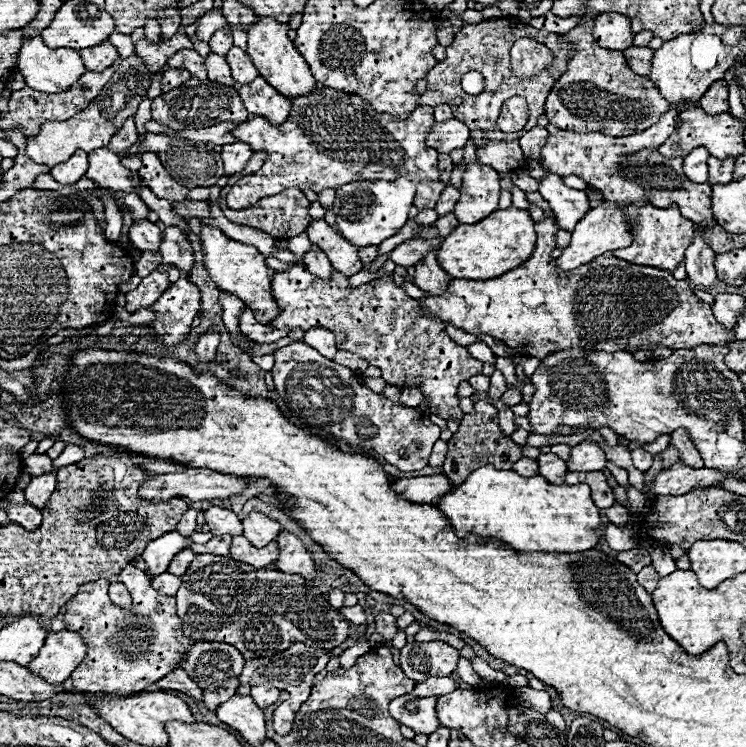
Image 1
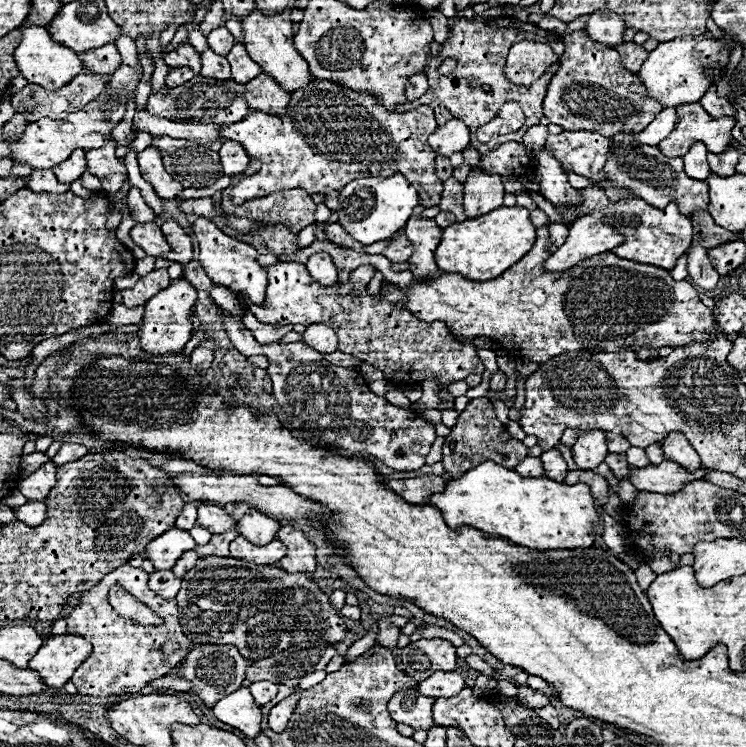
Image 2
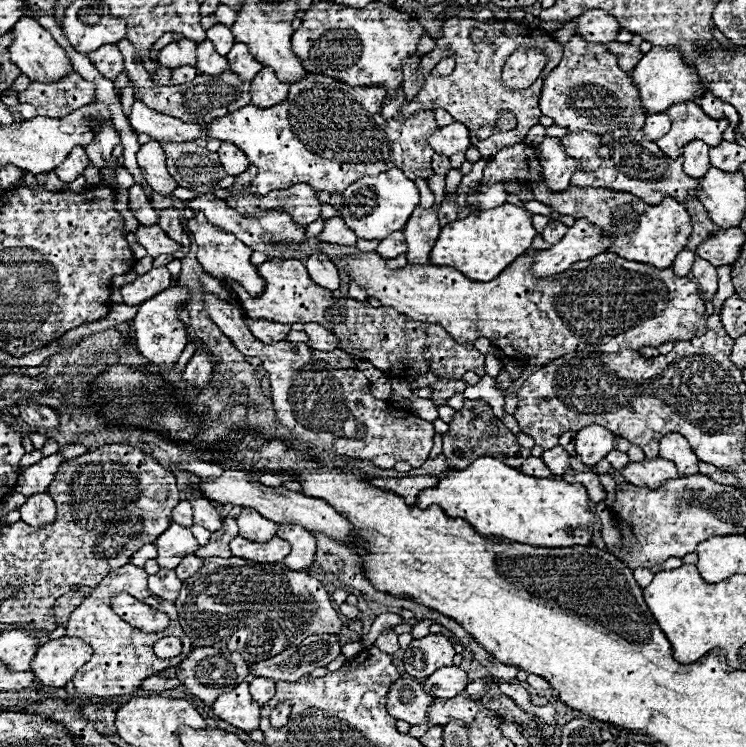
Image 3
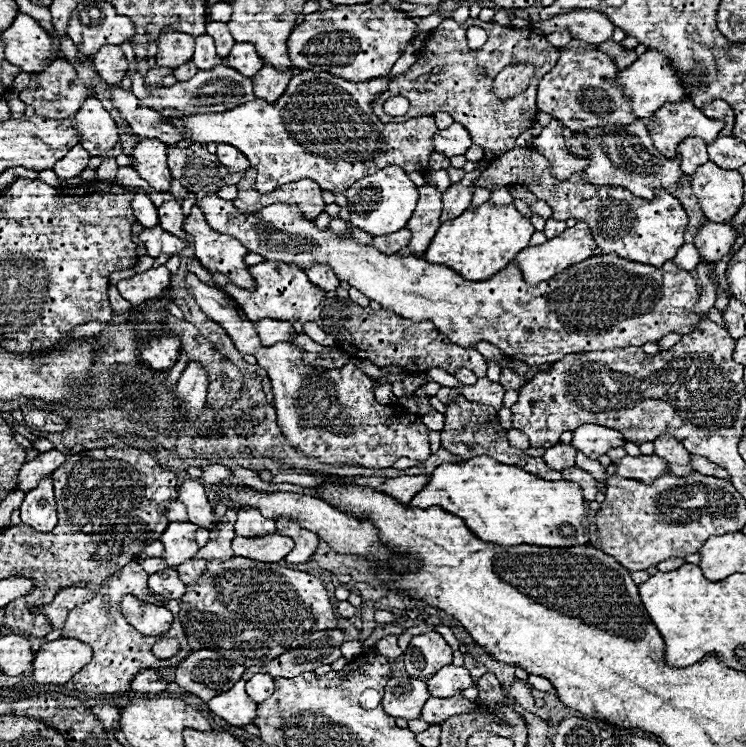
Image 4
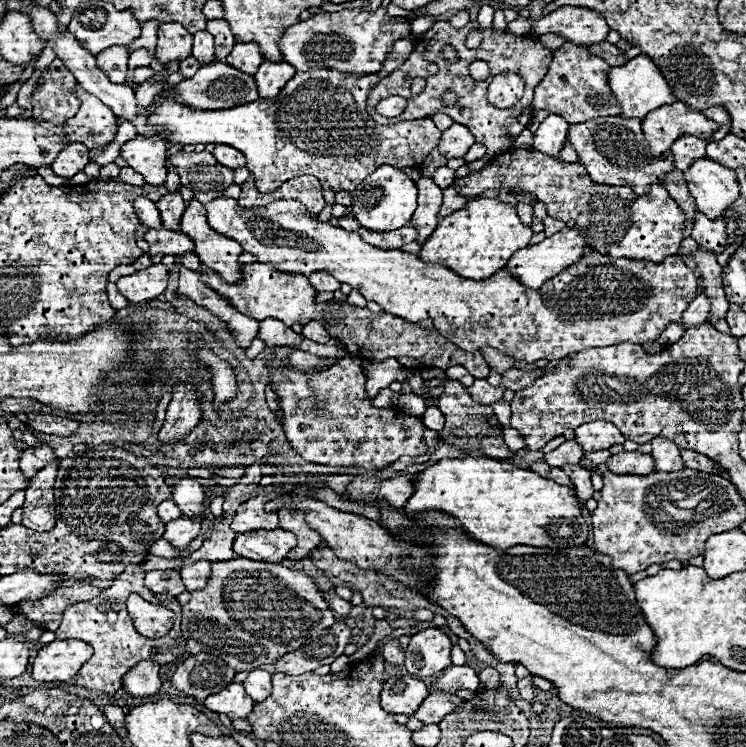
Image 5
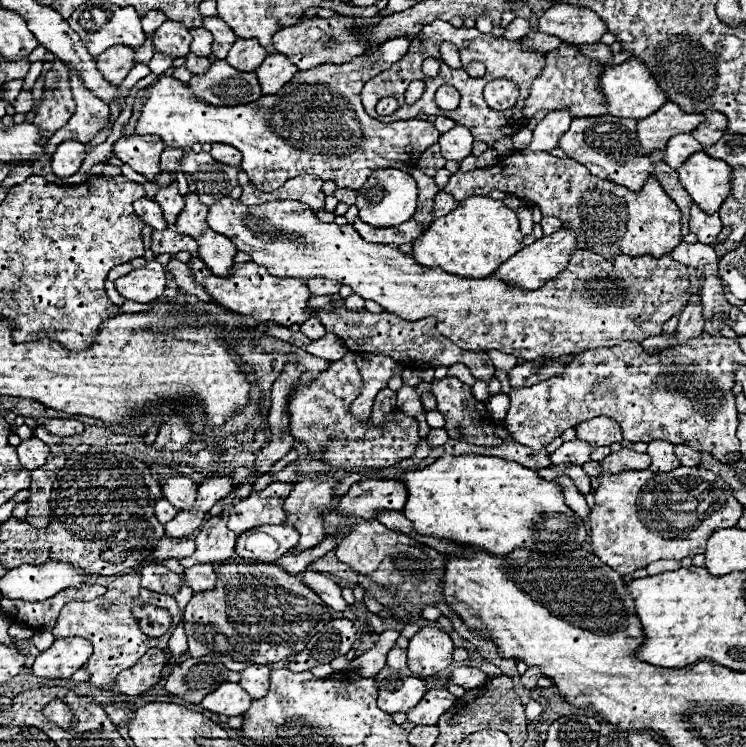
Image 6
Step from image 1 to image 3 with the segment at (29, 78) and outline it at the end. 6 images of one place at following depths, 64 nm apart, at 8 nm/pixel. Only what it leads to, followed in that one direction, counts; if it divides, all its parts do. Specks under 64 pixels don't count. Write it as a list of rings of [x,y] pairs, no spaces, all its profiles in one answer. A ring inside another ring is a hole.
[[[28,16],[20,18],[20,22],[12,28],[12,34],[14,42],[10,46],[10,58],[12,62],[16,62],[16,66],[20,66],[22,74],[28,76],[32,82],[56,82],[74,70],[66,50],[34,18]]]

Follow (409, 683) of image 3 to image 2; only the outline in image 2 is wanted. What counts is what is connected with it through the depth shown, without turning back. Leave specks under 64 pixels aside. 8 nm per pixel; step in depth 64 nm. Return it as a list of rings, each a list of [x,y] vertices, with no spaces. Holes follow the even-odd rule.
[[[416,688],[394,694],[388,702],[388,712],[398,724],[412,726],[414,730],[430,730],[434,726],[432,706],[436,698],[422,696]]]

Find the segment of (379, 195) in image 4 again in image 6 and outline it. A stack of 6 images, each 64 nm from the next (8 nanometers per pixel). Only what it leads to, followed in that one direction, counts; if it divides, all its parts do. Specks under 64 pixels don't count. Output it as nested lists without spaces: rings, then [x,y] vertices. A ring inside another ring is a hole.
[[[380,168],[376,170],[360,190],[356,190],[356,206],[358,206],[358,218],[362,222],[368,222],[374,228],[392,228],[400,226],[402,222],[410,220],[416,212],[416,200],[418,200],[418,188],[416,180],[396,168]]]

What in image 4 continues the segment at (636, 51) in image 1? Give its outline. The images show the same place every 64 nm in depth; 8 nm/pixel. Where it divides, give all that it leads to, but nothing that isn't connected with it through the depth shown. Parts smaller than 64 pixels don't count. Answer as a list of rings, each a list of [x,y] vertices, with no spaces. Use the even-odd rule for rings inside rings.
[[[608,40],[608,42],[600,44],[600,50],[604,50],[604,52],[618,64],[620,70],[628,68],[628,66],[630,66],[632,62],[636,62],[636,58],[638,58],[638,54],[636,54],[634,50],[628,50],[628,48],[620,46],[620,44],[614,42],[614,40]]]

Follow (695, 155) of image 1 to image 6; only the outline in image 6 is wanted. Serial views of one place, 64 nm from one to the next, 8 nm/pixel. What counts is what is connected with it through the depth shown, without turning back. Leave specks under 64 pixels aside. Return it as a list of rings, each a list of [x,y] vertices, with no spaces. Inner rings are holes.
[[[676,134],[674,138],[670,138],[668,146],[664,148],[664,158],[666,158],[668,166],[680,168],[690,158],[690,154],[696,154],[702,150],[704,150],[702,144],[698,140],[694,140],[692,134]]]

